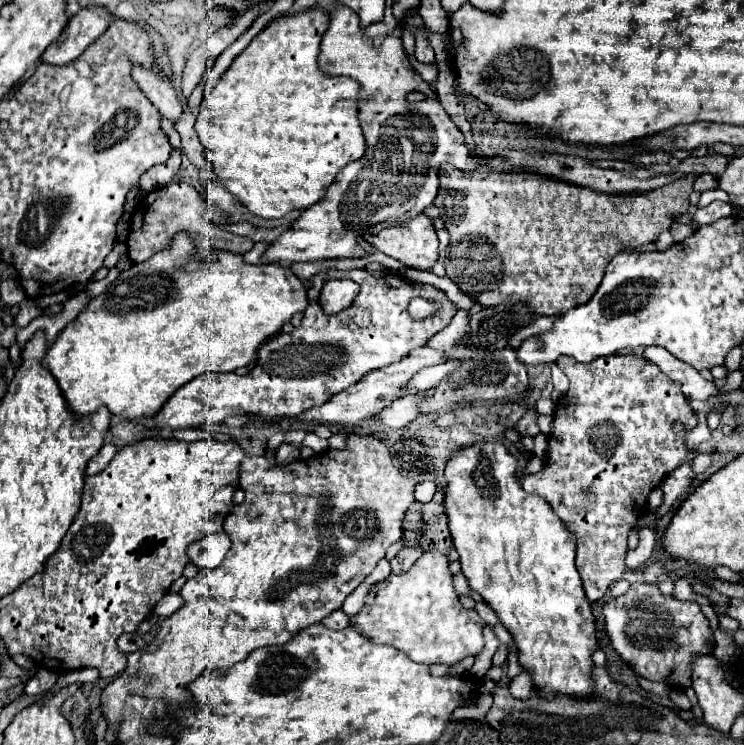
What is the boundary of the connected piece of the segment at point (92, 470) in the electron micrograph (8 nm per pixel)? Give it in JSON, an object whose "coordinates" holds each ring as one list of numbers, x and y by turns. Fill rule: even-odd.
{"coordinates":[[105,444,93,458,91,462,87,464,87,474,97,474,99,470,103,470,109,462,111,462,111,456,117,452,117,446,115,444]]}

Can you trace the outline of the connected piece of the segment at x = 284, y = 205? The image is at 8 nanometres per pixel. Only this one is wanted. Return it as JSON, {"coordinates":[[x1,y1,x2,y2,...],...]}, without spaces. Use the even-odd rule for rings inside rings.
{"coordinates":[[321,10,275,18,235,58,225,76,201,102,195,130,205,146,209,166,225,190,259,218,283,218,291,210,309,208,321,200,339,170,365,152,355,104,361,86,345,76,327,76,317,66,319,44,327,26,329,14]]}

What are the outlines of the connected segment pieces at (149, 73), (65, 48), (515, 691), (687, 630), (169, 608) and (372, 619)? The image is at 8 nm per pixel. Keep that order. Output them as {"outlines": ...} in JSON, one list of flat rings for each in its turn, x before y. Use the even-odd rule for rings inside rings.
{"outlines":[[[139,64,133,66,131,76,133,76,135,84,143,90,143,94,151,100,151,104,163,116,167,116,171,122,179,120,179,116,183,112,183,104,179,102,169,78,159,74,159,70,155,70,155,68,145,68]],[[89,6,79,10,69,18,61,36,41,54,41,60,53,66,65,66,77,60,77,56,81,56,83,50,107,30,109,20,111,14,105,8]],[[521,672,519,676,515,676,509,684,509,692,513,698,529,698,533,694,533,682,531,682,531,674,529,672]],[[633,584,623,596,611,598,603,604,603,616,605,616,605,630,611,640,611,646,615,652,629,664,639,676,655,682,665,682,667,686,677,688,689,688,691,686,691,668,681,668,681,662,689,666,689,662,709,652,709,644,713,640,713,632,709,628,707,618,701,614,701,608,697,602,681,602,673,600,673,596,663,596,657,588,657,584]],[[167,592,167,594,161,598,161,602,155,606,155,614,163,616,163,618,169,618,169,616,171,616,173,612,177,612,181,606,183,606,183,598,181,598,179,594,175,594,175,592]],[[439,550,425,552,425,554,423,554,423,556,411,566,409,572,399,574,399,576,397,576,397,574,391,574,387,580,383,580,383,582,379,582,379,584,373,584,373,586,369,588,369,594,367,594,367,598,365,598,365,606,363,606,361,614,359,614,357,618,351,618,351,624,353,624,353,626,359,626,361,632,365,632,365,634,369,636,371,642,393,646,393,648,405,652,413,662,427,664,427,666,429,666,429,664,445,664,445,666,453,666,453,664,457,664,459,660,463,660,463,658,467,658,467,656,477,656,477,654,483,650,483,620,479,618,479,614,477,614,475,610,465,610,465,608,459,604,457,592,453,590,453,578,451,578,451,572,449,572,449,568,447,568,447,558,445,558]]]}

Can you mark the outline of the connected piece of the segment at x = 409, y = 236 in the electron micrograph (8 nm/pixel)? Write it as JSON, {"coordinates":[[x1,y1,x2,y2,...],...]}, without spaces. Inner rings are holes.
{"coordinates":[[417,216,413,220,409,220,407,224,401,226,391,226,391,224,377,224,373,228,369,228,363,236,377,252,383,252,395,260,399,260,403,266,407,268,415,268,415,270,431,270,435,266,435,262,439,260,439,240,433,228,431,218]]}

